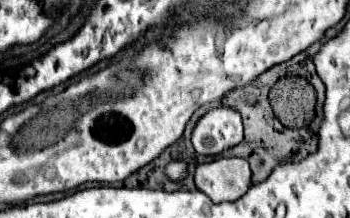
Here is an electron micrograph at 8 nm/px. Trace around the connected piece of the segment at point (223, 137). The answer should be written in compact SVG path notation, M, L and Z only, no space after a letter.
M232 107L208 111L192 129L192 145L200 155L218 155L244 139L242 117Z

